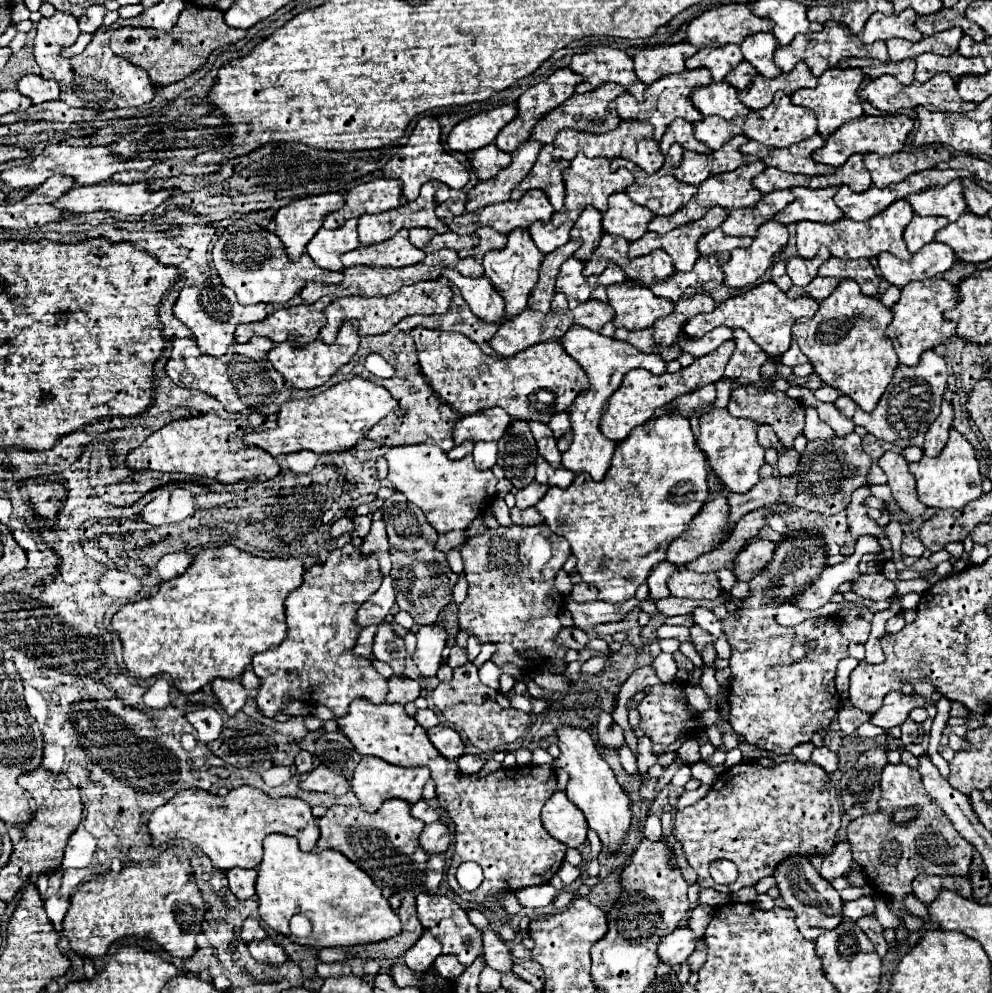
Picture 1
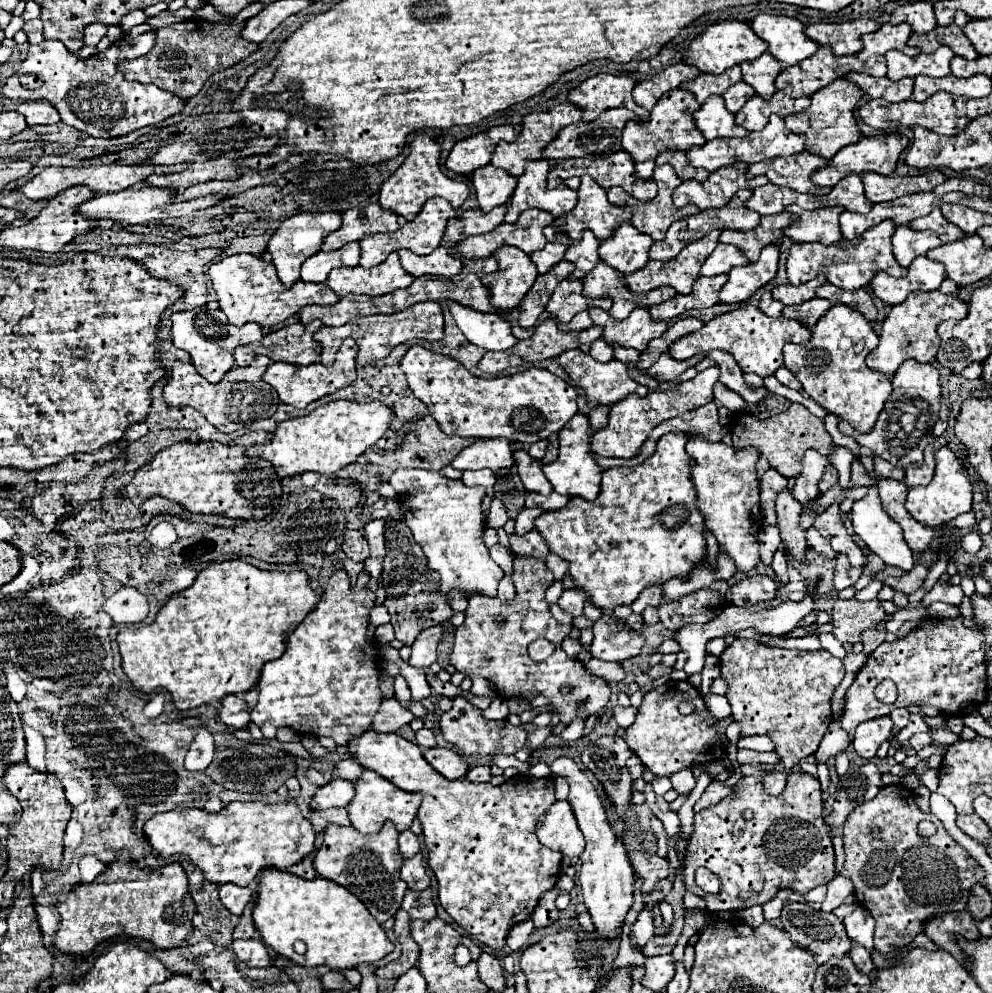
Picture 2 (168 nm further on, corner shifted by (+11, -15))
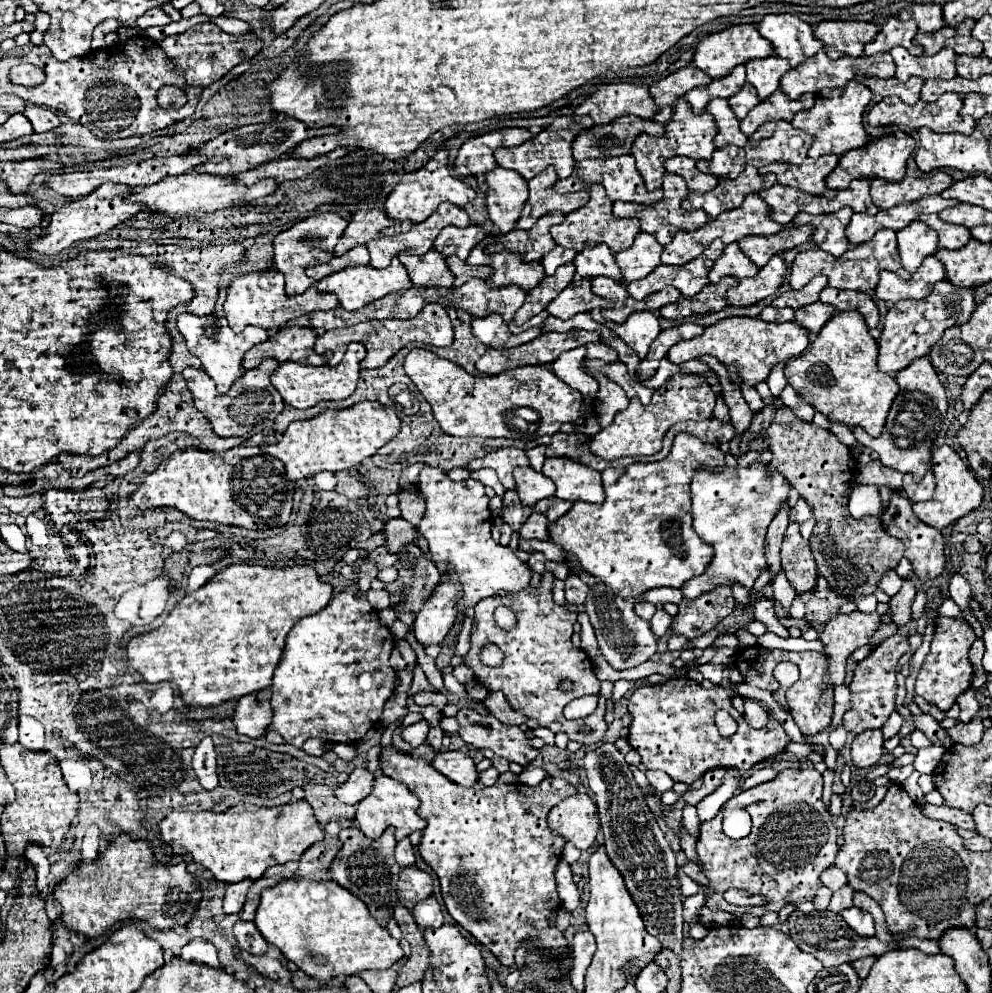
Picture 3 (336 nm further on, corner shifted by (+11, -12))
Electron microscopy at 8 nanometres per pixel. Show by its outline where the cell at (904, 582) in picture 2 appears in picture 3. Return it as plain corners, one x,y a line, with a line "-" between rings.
903,578
901,590
889,600
889,608
893,612
893,622
897,626
903,626
911,620
911,604
915,600
915,580

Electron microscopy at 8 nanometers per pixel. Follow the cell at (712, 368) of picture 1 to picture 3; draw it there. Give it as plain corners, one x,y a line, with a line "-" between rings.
675,374
665,386
653,392
647,406
643,406
639,398
631,398
629,406
617,412
613,424
591,438
591,450
603,460
615,460
621,456
651,456
661,450
663,434
671,428
671,424
681,420
705,420
713,414
713,408
715,394
701,374

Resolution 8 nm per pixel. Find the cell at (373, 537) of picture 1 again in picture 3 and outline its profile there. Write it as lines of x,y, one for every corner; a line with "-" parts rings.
391,518
385,520
383,526
383,534
385,534
385,548
389,552
397,552
401,546
415,542
415,528
405,520
405,518

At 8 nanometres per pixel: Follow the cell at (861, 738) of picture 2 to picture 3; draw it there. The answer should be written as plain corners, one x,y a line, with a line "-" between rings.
863,730
855,736
851,744
853,764
859,768
867,768
879,762
883,754
883,732
881,730

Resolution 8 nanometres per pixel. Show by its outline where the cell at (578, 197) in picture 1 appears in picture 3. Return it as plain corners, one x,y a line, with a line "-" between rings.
591,184
589,186
589,202
583,208
567,214
565,222
551,228
553,240
563,248
581,250
585,244
605,242
613,252
617,252
621,248
629,248
629,244
633,244
633,238
637,232
639,232
637,218
615,218
613,216
611,200
605,194
605,188
601,188
601,184

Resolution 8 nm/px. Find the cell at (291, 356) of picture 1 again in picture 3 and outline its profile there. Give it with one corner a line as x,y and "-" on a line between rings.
351,342
343,360
337,366
307,366
295,362
281,362
271,376
271,384
277,388
281,398
293,408
311,408
321,400
343,400
353,394
359,380
359,362
365,358
365,348
359,342

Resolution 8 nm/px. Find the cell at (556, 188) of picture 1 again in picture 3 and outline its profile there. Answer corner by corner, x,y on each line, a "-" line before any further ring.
547,166
543,172
539,172
535,178
529,180
529,198
521,210
517,228
529,230
539,216
555,212
555,210
569,214
581,208
589,200
587,190
573,192
573,194
557,194
553,190
555,180
557,180
557,174
553,166

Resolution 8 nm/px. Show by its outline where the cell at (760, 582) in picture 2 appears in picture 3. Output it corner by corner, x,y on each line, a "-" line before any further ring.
759,596
759,598
755,598
755,600
751,602
751,610
753,610
753,614
755,614
755,620
763,622
769,632
773,632
773,634
777,634
777,636
781,636
781,638
787,638
787,636
789,636
787,628
777,620
777,616
775,616
775,612
773,612
773,602
771,602
771,600

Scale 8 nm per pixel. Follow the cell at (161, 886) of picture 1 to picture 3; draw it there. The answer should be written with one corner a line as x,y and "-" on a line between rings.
119,836
107,846
93,864
81,864
53,892
61,904
61,922
67,930
83,934
87,940
99,938
121,920
147,922
155,930
169,930
177,924
185,926
201,900
201,888
185,864
159,864
147,842

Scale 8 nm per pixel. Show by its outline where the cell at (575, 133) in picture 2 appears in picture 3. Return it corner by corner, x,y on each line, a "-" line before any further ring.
621,116
615,118
609,124
601,124
601,126
593,126
587,130
581,130
577,134
577,138
573,140
573,158
579,162
583,158
609,158
609,156
621,156
621,154
629,154
633,140
641,134
647,132
649,136
663,136
663,126
653,122
653,120
643,120
639,116

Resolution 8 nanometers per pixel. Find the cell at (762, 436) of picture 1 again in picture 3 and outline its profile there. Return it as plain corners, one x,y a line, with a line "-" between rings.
781,504
781,508
777,510
775,518
769,524
767,540
765,540
765,556
767,556
767,566
771,570
771,576
775,576
781,570
779,548
781,548
781,542
783,542
783,534
785,534
787,524
789,524
789,506
787,504

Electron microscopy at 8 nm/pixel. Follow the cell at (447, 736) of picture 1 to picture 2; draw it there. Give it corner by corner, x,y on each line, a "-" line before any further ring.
441,747
425,749
423,757
433,769
437,769
447,779
463,779
469,771
469,761
463,755
455,753
453,749
441,749

